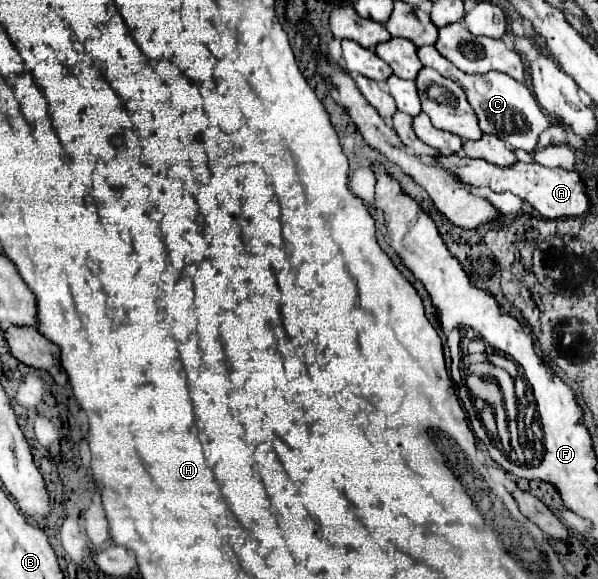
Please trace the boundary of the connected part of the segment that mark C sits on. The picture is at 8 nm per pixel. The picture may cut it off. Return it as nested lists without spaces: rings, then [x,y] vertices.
[[[432,45],[418,47],[418,57],[426,67],[436,69],[444,77],[456,81],[466,91],[468,101],[470,101],[472,109],[476,109],[480,129],[484,133],[492,133],[492,135],[500,137],[512,149],[522,149],[522,151],[534,151],[536,149],[538,137],[540,137],[540,133],[544,133],[550,127],[550,121],[542,113],[542,109],[536,103],[532,91],[524,83],[518,83],[516,79],[512,79],[512,77],[508,77],[500,71],[490,71],[490,73],[484,73],[484,75],[462,73],[456,65],[448,63]]]

